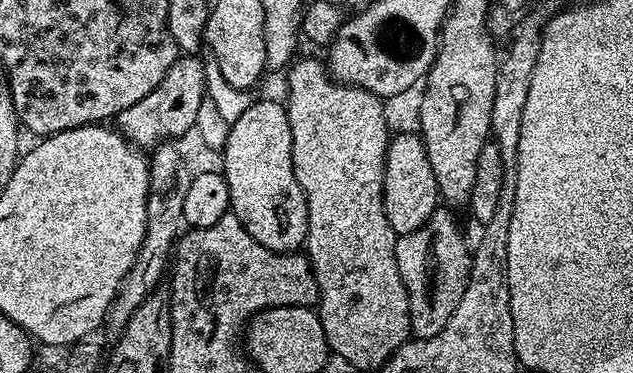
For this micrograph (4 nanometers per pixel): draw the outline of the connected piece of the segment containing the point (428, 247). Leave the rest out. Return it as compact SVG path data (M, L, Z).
M437 209L426 225L396 240L398 273L402 277L402 285L406 285L412 335L416 339L429 339L442 333L454 309L458 309L462 293L466 293L472 257L469 244L464 244L464 235L451 214L455 215L451 210Z

